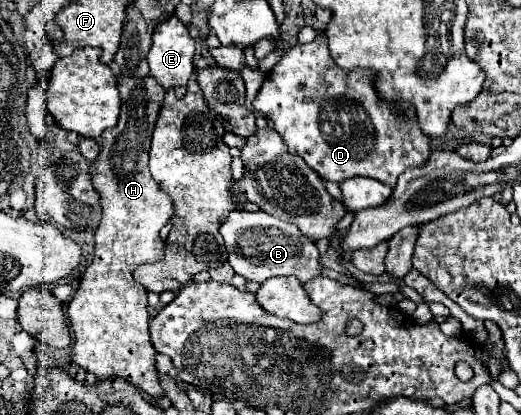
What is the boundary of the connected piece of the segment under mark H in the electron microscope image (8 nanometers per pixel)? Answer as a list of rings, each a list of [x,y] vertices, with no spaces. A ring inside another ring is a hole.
[[[149,75],[145,79],[125,79],[119,77],[119,95],[121,95],[121,115],[117,121],[117,127],[111,131],[105,131],[101,135],[101,153],[99,159],[93,161],[93,185],[97,185],[97,191],[101,193],[101,207],[103,217],[95,231],[95,257],[93,263],[85,269],[85,275],[79,283],[77,293],[73,295],[69,303],[69,323],[75,331],[75,343],[71,347],[71,361],[85,369],[87,373],[93,373],[97,383],[109,379],[109,377],[121,377],[129,381],[131,385],[139,387],[141,391],[149,393],[153,399],[163,397],[163,387],[159,383],[159,375],[155,369],[155,355],[157,349],[151,343],[149,337],[149,313],[147,313],[147,291],[133,281],[133,271],[143,263],[157,263],[165,257],[165,241],[161,239],[159,231],[169,223],[173,215],[173,201],[157,187],[157,181],[151,177],[147,167],[147,153],[151,143],[151,133],[159,115],[159,109],[163,105],[165,89],[155,83],[155,79]]]

